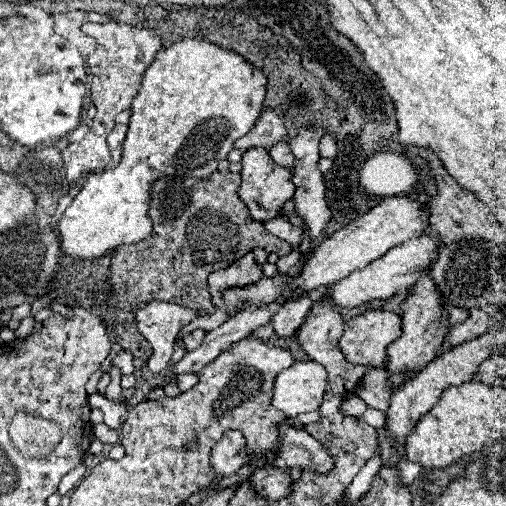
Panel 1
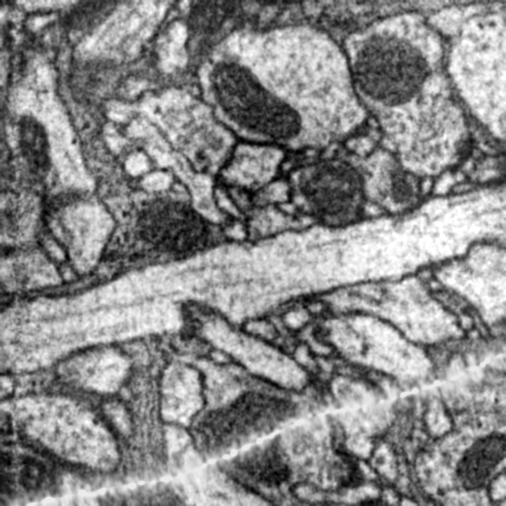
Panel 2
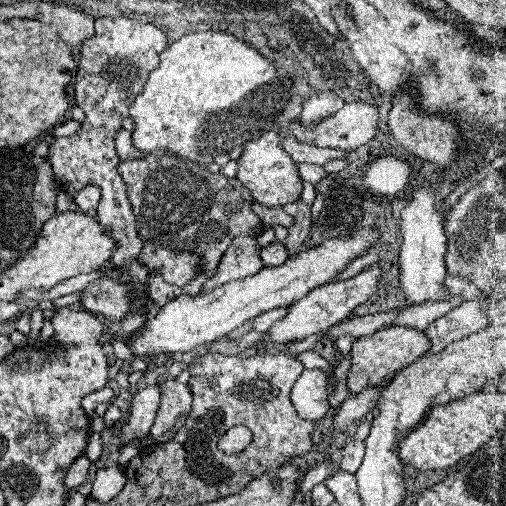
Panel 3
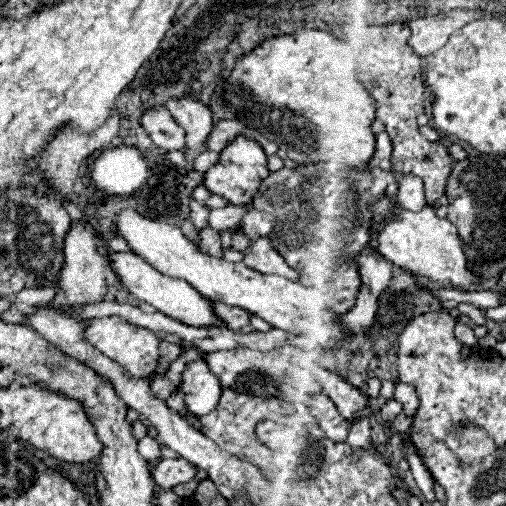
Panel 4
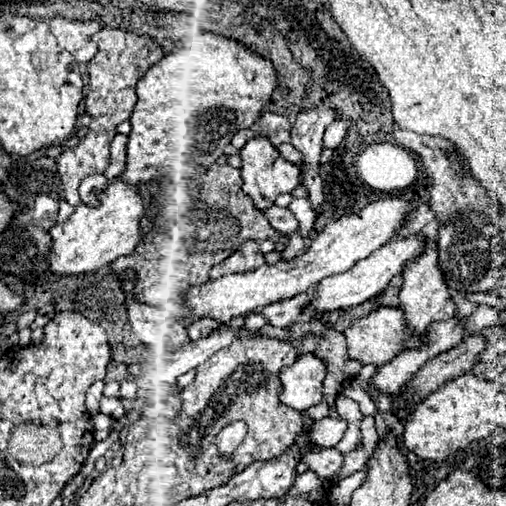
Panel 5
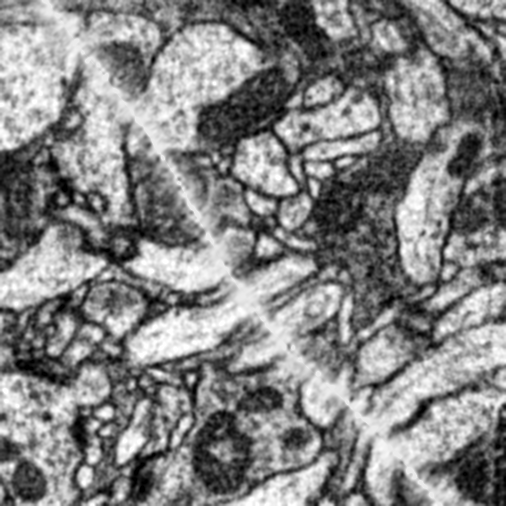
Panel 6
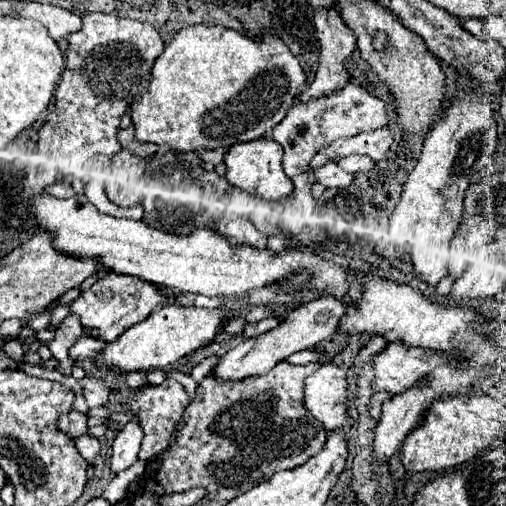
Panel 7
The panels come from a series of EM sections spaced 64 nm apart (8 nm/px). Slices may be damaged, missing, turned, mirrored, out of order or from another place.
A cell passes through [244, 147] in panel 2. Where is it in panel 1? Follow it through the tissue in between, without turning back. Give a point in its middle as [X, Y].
[266, 188]

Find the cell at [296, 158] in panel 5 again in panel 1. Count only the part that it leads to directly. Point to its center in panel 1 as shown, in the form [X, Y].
[281, 152]

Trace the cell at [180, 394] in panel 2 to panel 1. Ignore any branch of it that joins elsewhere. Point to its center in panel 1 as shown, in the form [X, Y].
[299, 390]

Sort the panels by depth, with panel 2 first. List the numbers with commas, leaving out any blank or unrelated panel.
2, 7, 6, 3, 4, 5, 1

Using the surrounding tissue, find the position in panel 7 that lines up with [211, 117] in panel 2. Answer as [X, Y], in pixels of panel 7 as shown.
[293, 117]

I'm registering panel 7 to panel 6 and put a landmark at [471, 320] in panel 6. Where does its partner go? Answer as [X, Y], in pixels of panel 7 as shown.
[481, 326]

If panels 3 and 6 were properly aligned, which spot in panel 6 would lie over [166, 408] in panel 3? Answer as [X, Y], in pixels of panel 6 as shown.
[170, 413]

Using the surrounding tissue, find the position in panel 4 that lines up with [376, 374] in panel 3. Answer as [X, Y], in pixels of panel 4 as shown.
[130, 369]

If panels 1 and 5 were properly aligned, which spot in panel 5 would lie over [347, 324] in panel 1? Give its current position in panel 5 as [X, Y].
[348, 316]

